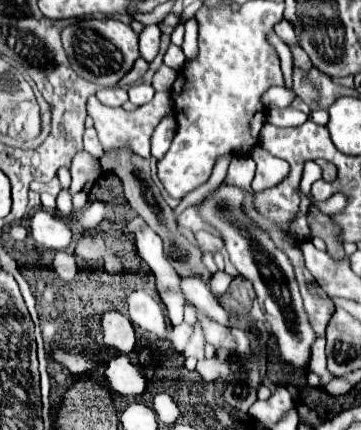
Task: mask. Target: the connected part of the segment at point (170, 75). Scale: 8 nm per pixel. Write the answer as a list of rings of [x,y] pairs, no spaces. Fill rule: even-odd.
[[[162,65],[155,73],[152,81],[152,86],[156,92],[169,92],[177,78],[177,71],[172,68]]]

